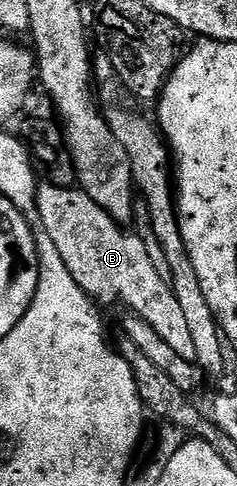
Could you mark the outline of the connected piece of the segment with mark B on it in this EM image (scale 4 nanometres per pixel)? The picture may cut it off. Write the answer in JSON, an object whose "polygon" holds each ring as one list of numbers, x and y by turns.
{"polygon":[[45,184,39,185,36,190,36,206,40,211,42,209,42,222,45,234,50,237,52,244,56,244,56,252,60,252,60,260,68,264,68,272,72,272,72,280,82,286,82,290,95,303,114,302,119,298,126,305,127,311,138,314,160,336,164,336,171,348,179,356,184,356,184,360,196,363,195,341,192,340,191,329,188,328,187,321,184,318,183,309,180,308,179,301,174,295,171,283,158,271,158,266,154,263,154,258,150,255,150,250,134,234,129,234,129,229,123,228,119,222,112,220,92,196,85,194,81,188,73,188,66,184]]}

